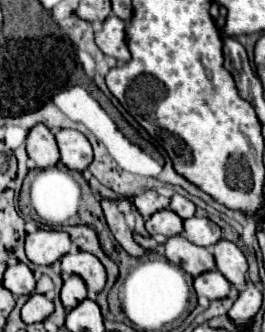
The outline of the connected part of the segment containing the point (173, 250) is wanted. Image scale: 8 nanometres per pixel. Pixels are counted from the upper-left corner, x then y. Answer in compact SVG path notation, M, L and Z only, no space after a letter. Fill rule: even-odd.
M182 234L170 236L164 244L164 256L186 270L190 276L198 276L202 272L214 270L214 256L210 256L210 248L202 248L192 244Z

